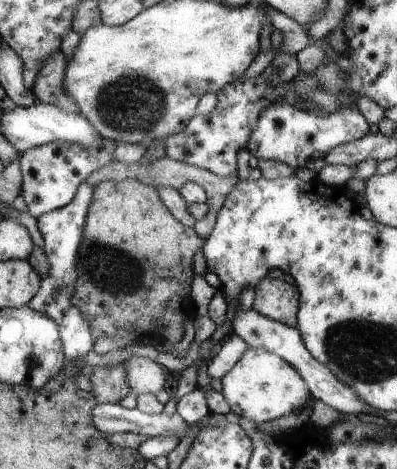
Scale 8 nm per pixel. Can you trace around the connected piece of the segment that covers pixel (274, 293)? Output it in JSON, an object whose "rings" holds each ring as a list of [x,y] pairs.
{"rings":[[[266,276],[258,286],[254,286],[254,292],[252,309],[258,314],[292,328],[296,326],[301,298],[298,298],[298,290],[292,284]]]}

